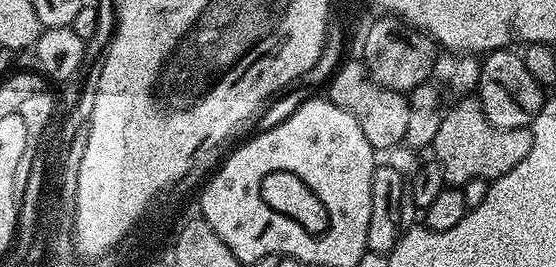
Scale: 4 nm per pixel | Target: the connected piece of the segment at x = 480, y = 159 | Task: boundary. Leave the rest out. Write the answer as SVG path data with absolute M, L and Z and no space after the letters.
M470 95L457 101L449 108L447 115L443 115L443 123L439 123L439 131L435 131L431 153L441 164L446 186L460 187L471 179L492 182L498 177L507 175L511 167L516 167L523 163L523 159L527 159L527 151L531 151L532 142L532 128L495 127L487 119L480 100Z

